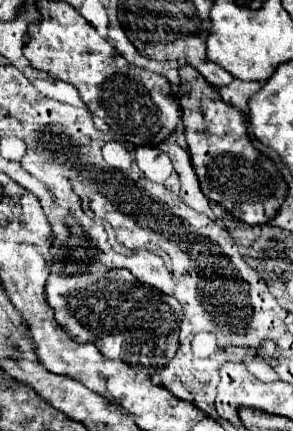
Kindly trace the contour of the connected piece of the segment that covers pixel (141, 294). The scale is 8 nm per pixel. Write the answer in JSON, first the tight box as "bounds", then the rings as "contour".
{"bounds":[45,270,183,374],"contour":[[[109,270],[105,274],[57,276],[49,274],[45,298],[55,312],[59,326],[79,344],[95,344],[107,358],[121,358],[131,368],[157,374],[179,348],[179,326],[183,310],[175,298],[141,284],[129,270]]]}

